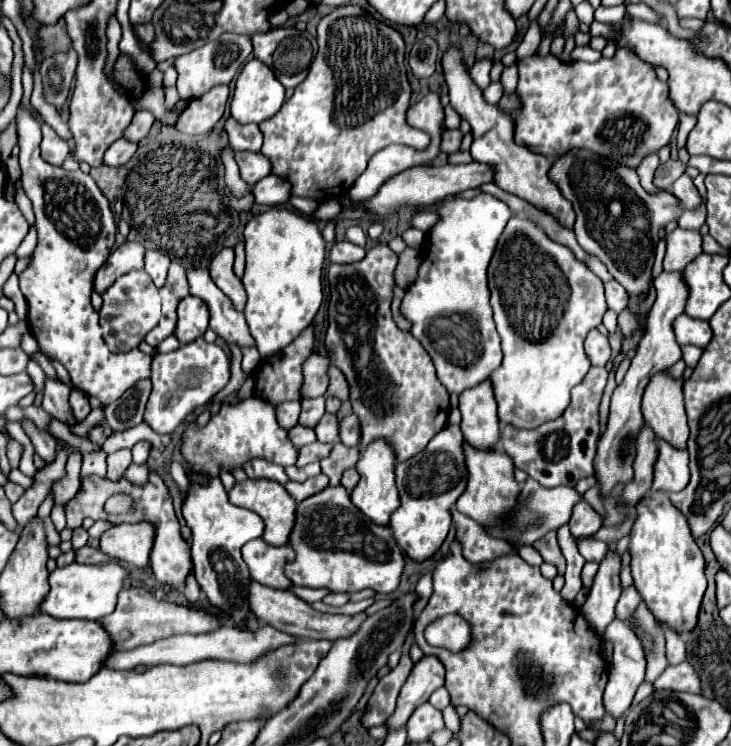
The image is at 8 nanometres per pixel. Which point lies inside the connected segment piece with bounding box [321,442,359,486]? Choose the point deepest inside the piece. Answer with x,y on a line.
341,457

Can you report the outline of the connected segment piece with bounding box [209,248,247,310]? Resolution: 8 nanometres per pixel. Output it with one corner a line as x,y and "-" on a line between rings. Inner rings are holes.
223,248
213,258
213,262
209,266
209,272
211,272
213,282
233,300
235,308
237,310
243,310
245,308
245,302
247,302
247,294
245,294
243,282
233,272
233,260
235,260
233,248

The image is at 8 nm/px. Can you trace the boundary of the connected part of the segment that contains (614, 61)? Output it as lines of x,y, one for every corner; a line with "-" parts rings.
629,46
617,48
613,58
599,58
593,64
561,62
555,56
539,58
535,54
523,58
519,60
517,94
523,108
515,114
515,142
551,160
557,160
571,148
583,148
603,158
611,158
621,166
637,168
647,154
655,154
669,144
677,126
677,110
669,100
667,84
663,84
655,76
655,70
651,70
649,64
643,64
643,60

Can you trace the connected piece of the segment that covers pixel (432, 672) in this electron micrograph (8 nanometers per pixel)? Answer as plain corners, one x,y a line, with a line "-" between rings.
423,656
419,662
415,662
407,682
401,688
399,700
397,700
397,710
395,714
389,718
387,728
395,730
399,726
403,726
411,712
427,702
427,698
445,684
445,668
439,662
437,656

